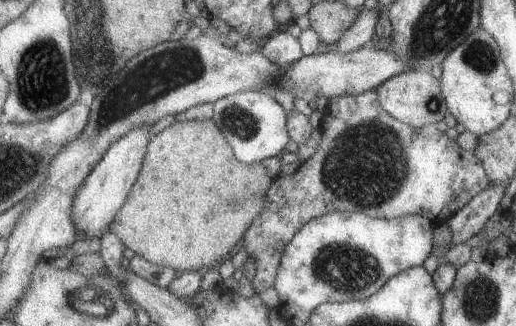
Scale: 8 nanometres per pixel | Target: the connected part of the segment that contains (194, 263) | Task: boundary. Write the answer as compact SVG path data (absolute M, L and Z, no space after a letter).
M212 118L174 121L150 137L137 179L109 224L108 231L114 233L134 255L152 264L174 269L176 273L202 272L217 266L227 258L227 253L264 209L266 191L273 180L267 176L261 162L244 164L233 155Z

